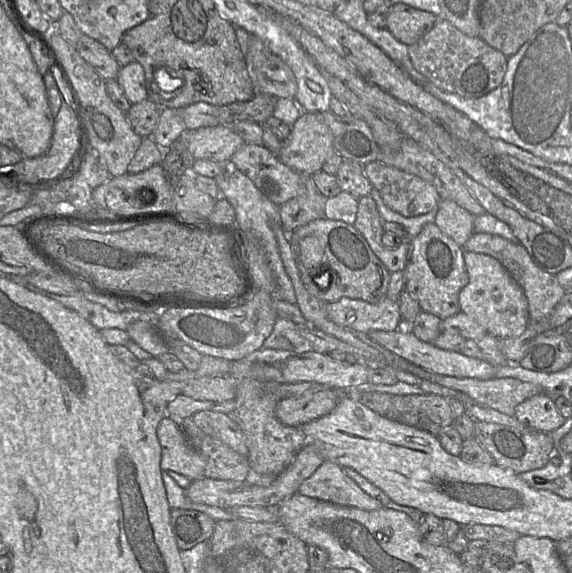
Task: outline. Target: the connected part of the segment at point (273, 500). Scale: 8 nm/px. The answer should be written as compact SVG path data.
M307 443L296 454L292 462L267 486L250 484L244 481L203 478L192 480L186 488L186 494L194 503L206 504L219 508L236 506L267 506L278 507L292 494L296 493L302 481L308 478L322 463L323 458L317 448Z

